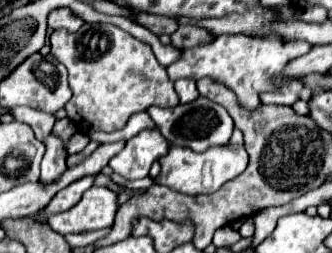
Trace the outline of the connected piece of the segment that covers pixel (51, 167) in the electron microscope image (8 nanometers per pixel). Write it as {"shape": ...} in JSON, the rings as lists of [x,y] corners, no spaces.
{"shape":[[[49,135],[45,139],[45,157],[41,161],[41,179],[43,185],[51,185],[51,181],[59,181],[59,177],[65,173],[67,165],[65,165],[65,157],[67,153],[63,151],[63,143],[61,139]]]}

